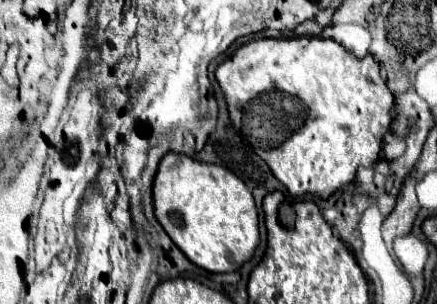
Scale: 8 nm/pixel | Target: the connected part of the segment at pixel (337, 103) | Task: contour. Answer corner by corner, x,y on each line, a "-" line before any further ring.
326,37
254,39
242,45
240,49
236,49
232,57
228,57
218,65
216,79
226,95
228,111
230,107
244,107
256,95
272,89
284,91
288,95
296,95
306,105
308,115
304,125
296,133
292,133
286,141
278,143
278,149
262,149
264,151
262,159
268,163
276,179
288,187
292,197
316,193
322,199
328,199
336,189
354,181
358,167
374,167
374,163
380,159
384,137
386,133
392,131
390,111
394,107
394,95
382,77
380,65
372,55
358,59
354,53
344,49
334,39
326,39

